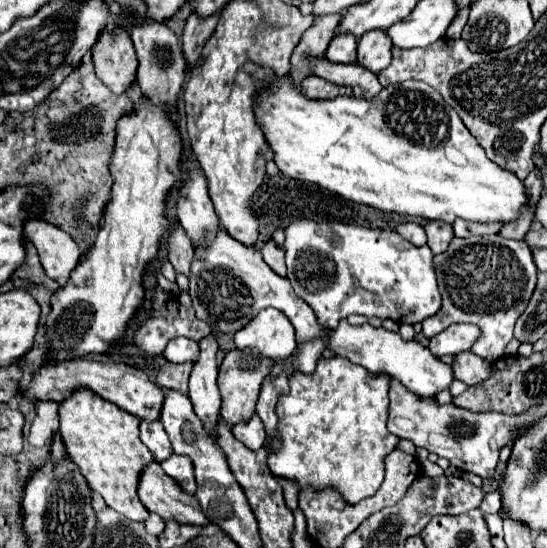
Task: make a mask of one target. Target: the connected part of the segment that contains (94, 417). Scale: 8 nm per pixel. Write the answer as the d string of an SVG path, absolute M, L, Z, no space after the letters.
M77 388L59 404L59 434L67 454L83 472L89 488L99 492L109 508L135 522L147 520L149 512L139 502L137 484L141 470L153 462L153 456L139 440L139 418L103 400L95 392L89 392L89 388Z

